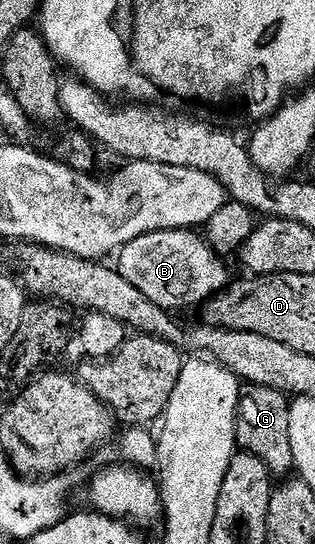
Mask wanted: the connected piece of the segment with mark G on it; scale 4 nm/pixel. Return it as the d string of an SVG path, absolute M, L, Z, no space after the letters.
M249 383L241 387L236 415L237 445L262 458L276 478L287 477L295 469L290 441L290 408L289 397L276 388Z

